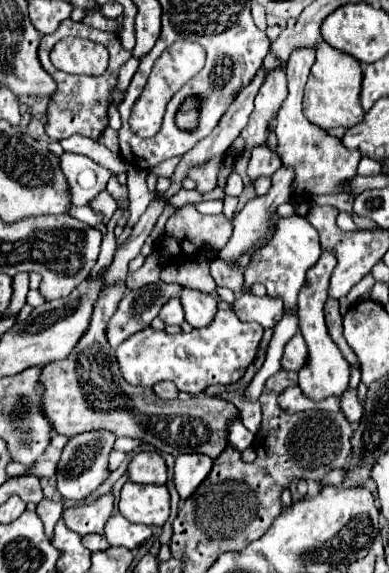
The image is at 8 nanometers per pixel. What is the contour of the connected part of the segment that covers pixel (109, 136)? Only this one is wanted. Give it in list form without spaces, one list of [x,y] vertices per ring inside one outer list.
[[[110,127],[102,133],[102,137],[100,137],[98,143],[106,145],[112,153],[120,153],[120,147],[118,147],[118,133],[116,133],[114,129],[110,129]]]

